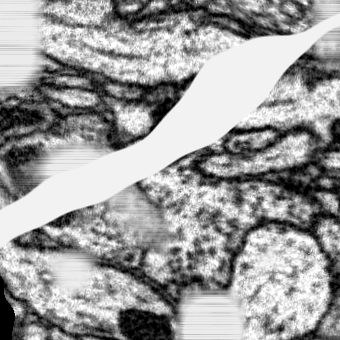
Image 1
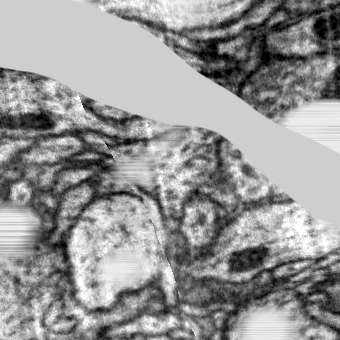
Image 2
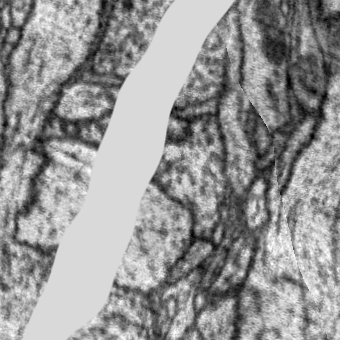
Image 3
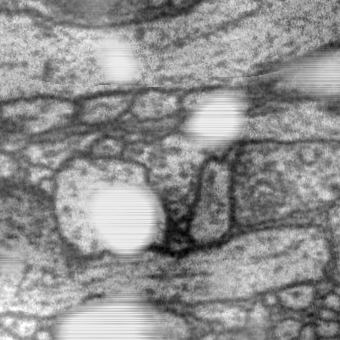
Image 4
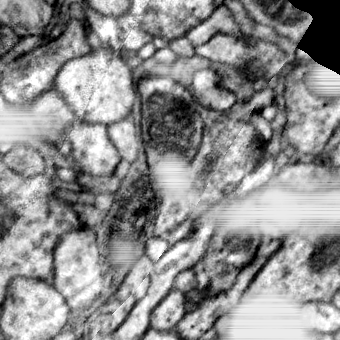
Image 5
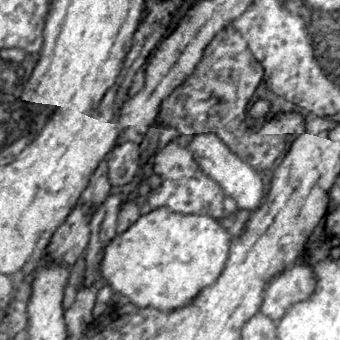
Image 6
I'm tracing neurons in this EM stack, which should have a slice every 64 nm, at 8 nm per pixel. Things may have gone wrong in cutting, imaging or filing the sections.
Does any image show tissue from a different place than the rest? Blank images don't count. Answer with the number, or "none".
5

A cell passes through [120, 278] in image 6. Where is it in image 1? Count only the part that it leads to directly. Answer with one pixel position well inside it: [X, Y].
[280, 291]

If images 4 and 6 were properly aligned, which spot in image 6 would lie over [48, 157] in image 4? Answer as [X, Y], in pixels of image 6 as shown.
[96, 278]

